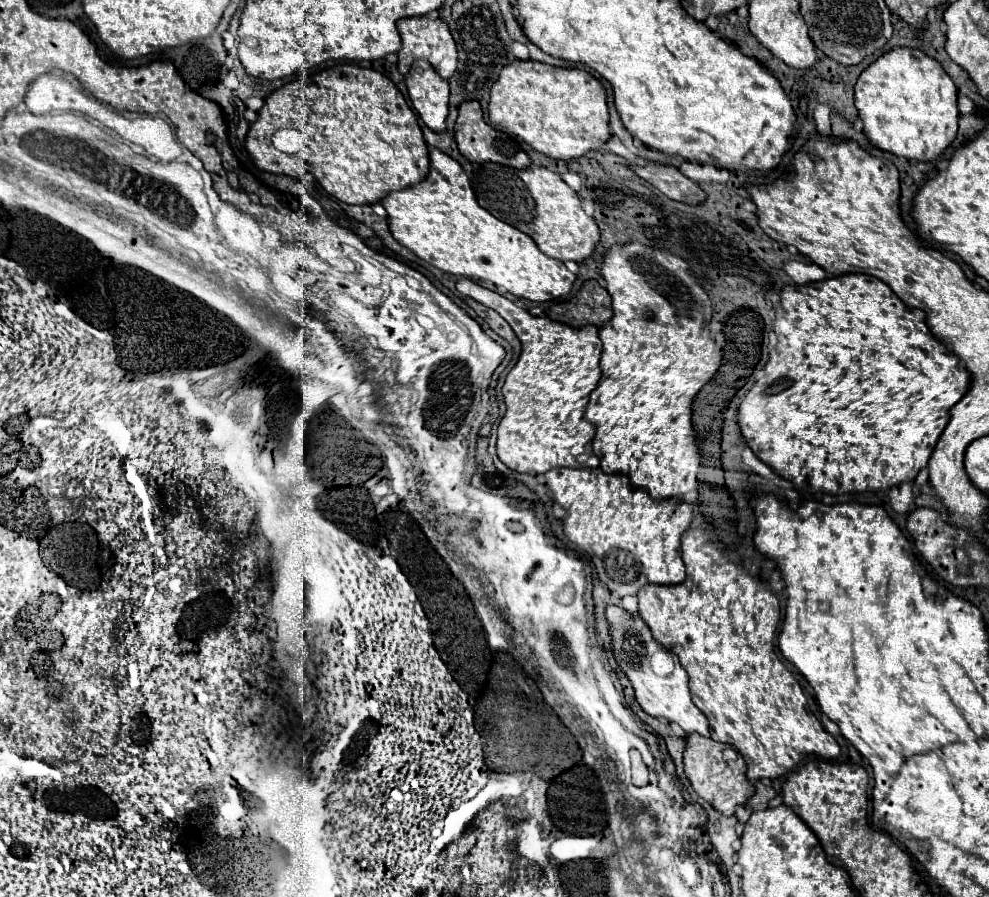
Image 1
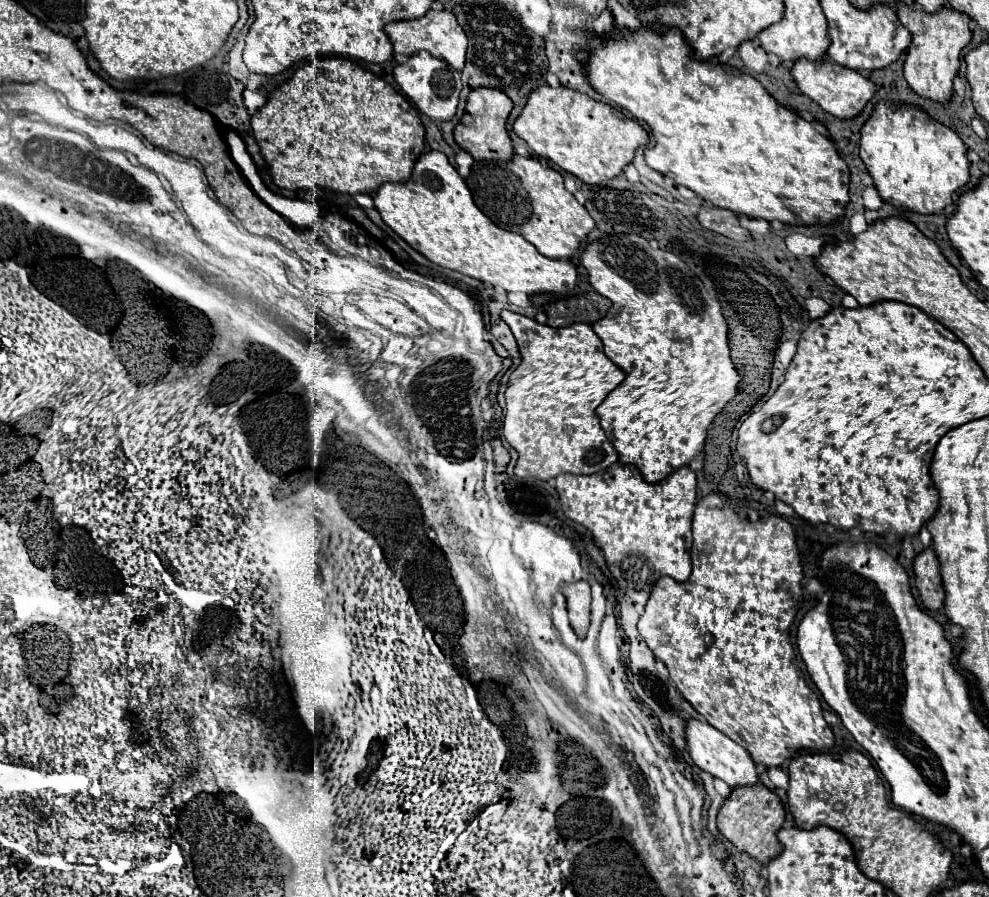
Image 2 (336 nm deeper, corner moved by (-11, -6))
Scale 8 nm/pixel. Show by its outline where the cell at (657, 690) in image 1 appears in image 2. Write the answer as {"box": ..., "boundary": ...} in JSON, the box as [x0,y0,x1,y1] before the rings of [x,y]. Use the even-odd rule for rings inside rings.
{"box":[685,718,757,788],"boundary":[[[689,718],[685,722],[685,740],[687,740],[687,750],[693,758],[693,762],[701,770],[705,770],[705,772],[721,778],[723,782],[727,782],[731,788],[751,786],[751,784],[757,782],[757,768],[751,762],[749,752],[745,748],[741,748],[739,744],[731,742],[723,732],[713,728],[709,722],[699,720],[699,718]]]}

